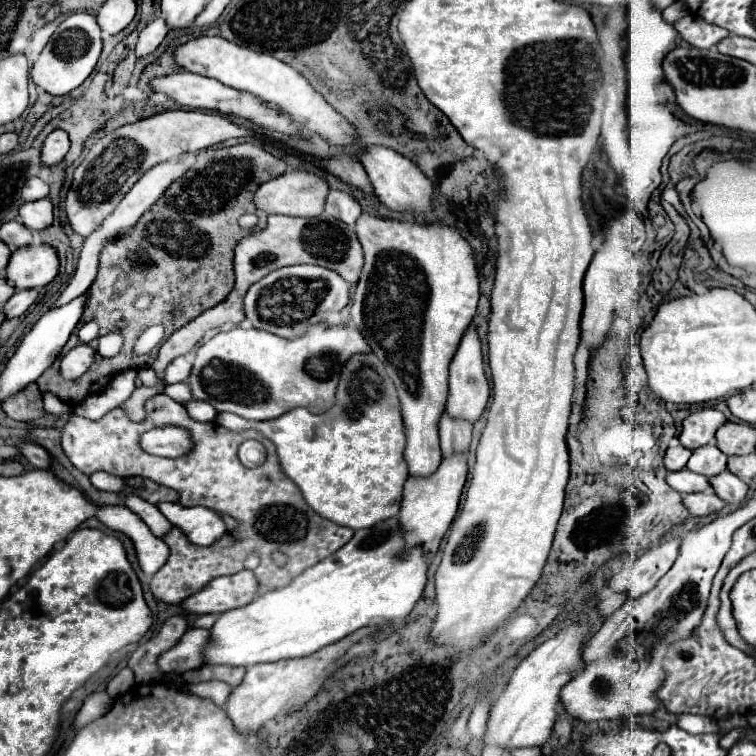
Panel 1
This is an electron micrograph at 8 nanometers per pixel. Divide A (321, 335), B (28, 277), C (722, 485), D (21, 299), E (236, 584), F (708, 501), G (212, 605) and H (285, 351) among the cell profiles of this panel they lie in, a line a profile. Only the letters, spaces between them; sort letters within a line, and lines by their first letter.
A H
B
C
D
E G
F

